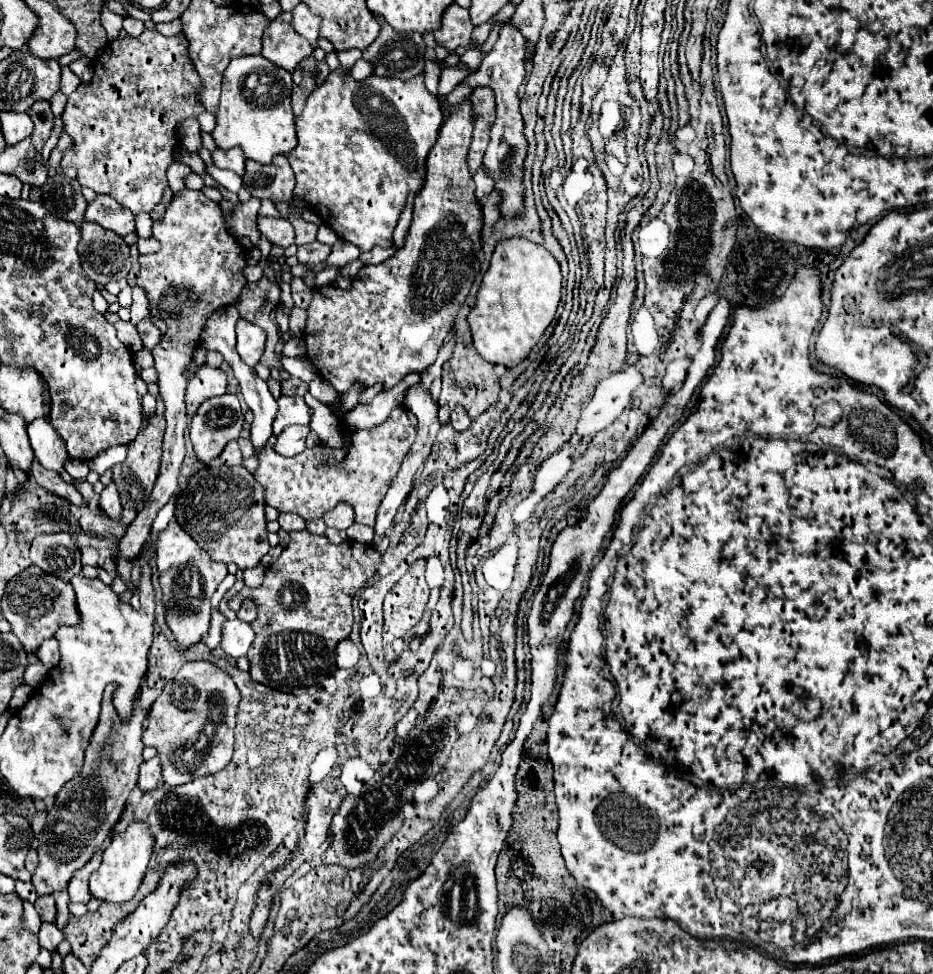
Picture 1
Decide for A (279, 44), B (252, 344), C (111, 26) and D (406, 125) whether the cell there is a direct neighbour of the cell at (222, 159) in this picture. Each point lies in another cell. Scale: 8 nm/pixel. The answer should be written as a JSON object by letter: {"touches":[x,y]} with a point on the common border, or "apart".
{"A":"apart","B":"apart","C":"apart","D":"apart"}

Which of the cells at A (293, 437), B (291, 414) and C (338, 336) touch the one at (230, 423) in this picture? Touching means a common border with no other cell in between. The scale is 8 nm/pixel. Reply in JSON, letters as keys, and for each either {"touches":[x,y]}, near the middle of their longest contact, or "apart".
{"A":"apart","B":"apart","C":"apart"}

